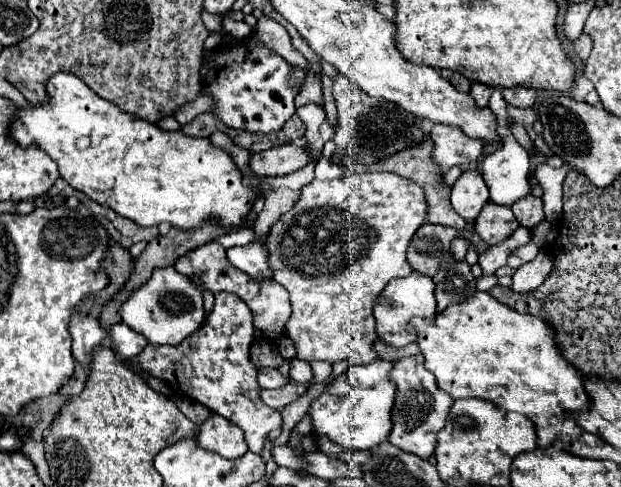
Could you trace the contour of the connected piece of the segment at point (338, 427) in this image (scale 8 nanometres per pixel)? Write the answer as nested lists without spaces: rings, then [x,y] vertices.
[[[375,361],[369,365],[353,365],[339,375],[309,407],[313,419],[313,431],[327,435],[343,449],[375,449],[385,443],[389,429],[393,429],[391,409],[397,387],[387,377],[393,369],[393,361]]]

